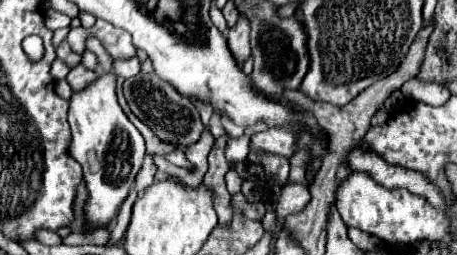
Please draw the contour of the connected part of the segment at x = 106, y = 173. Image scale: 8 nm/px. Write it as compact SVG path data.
M102 73L96 81L70 97L68 123L72 127L70 155L82 165L84 181L88 187L86 215L92 227L102 227L112 221L118 207L134 185L134 177L142 167L144 137L130 123L116 99L116 75Z

